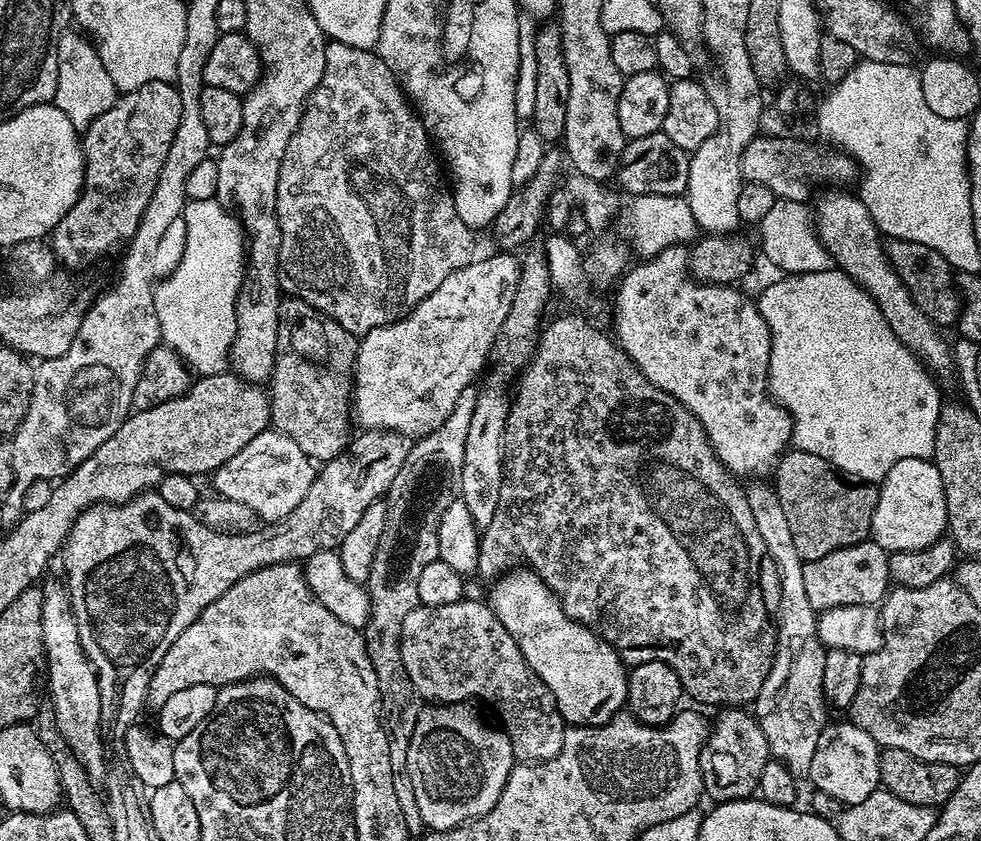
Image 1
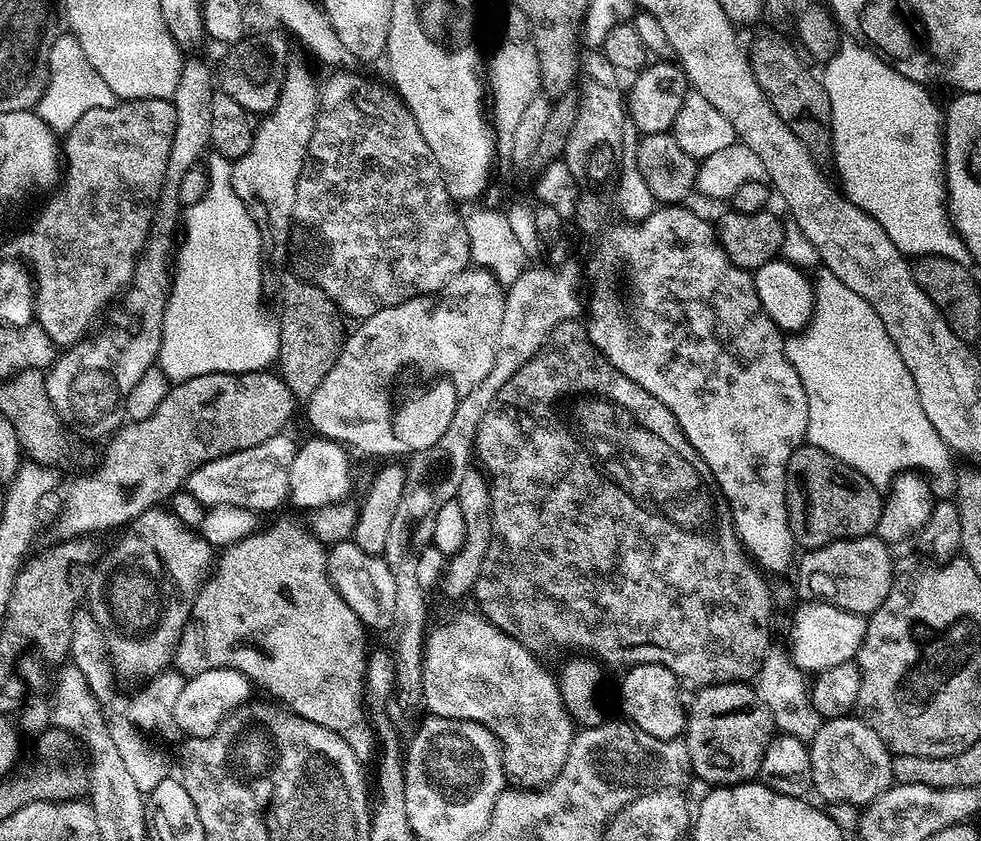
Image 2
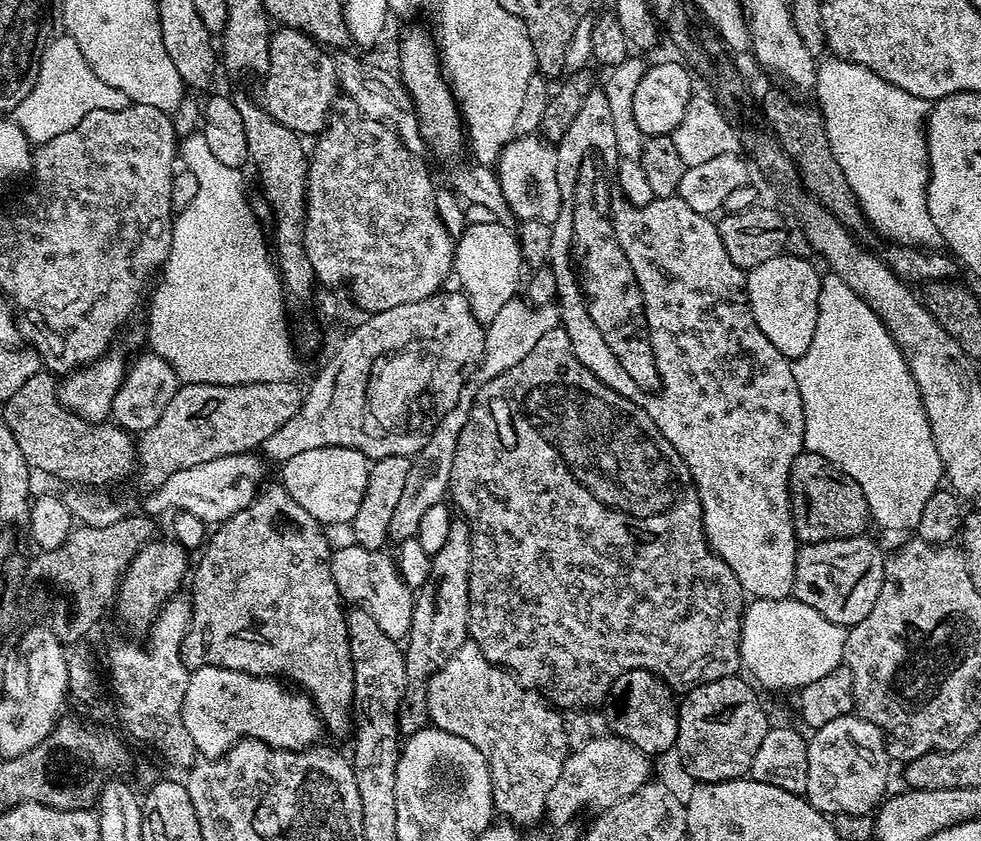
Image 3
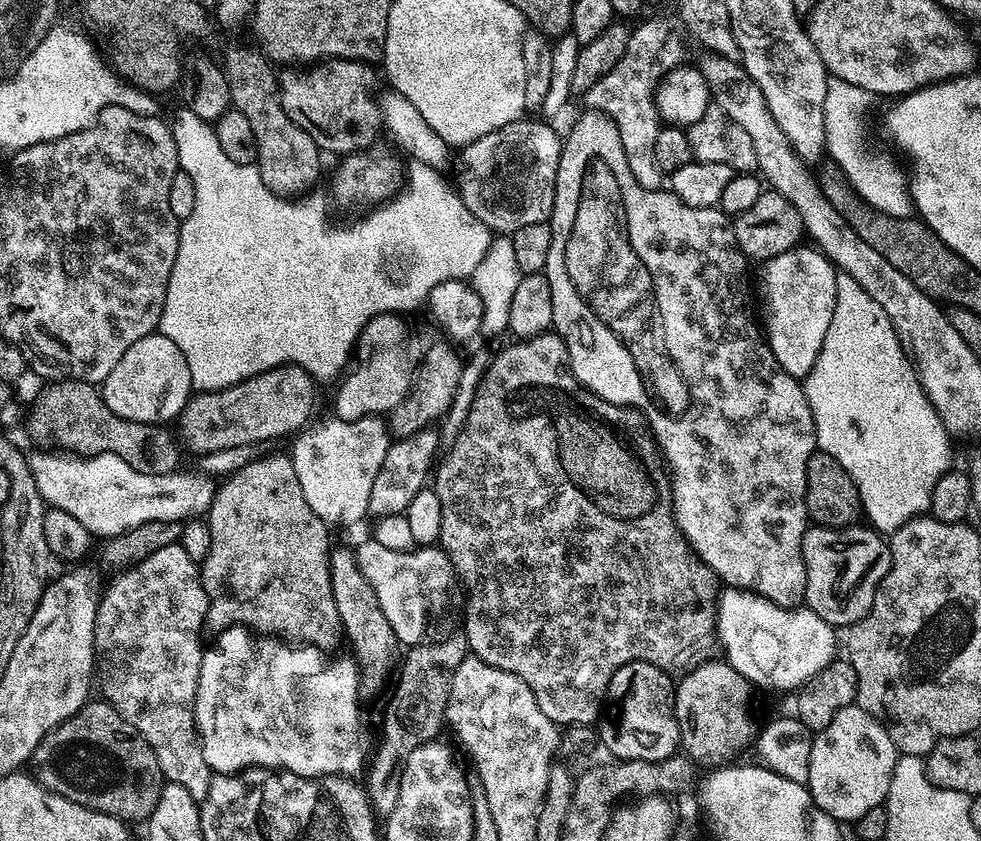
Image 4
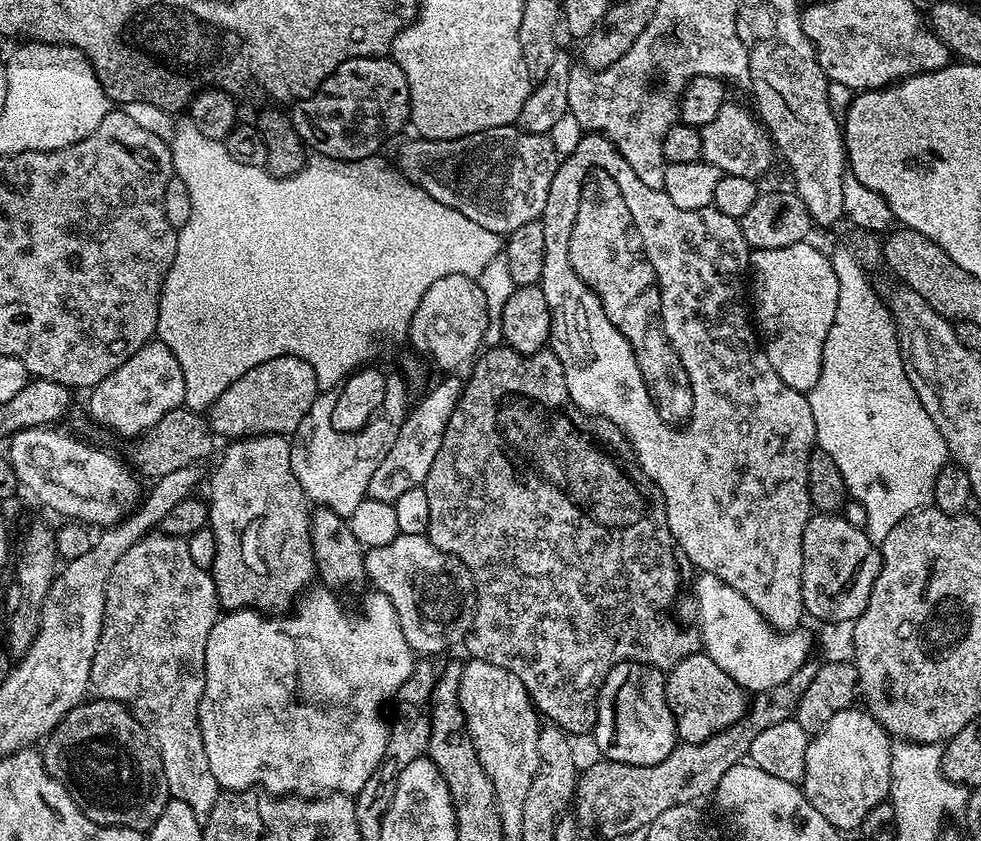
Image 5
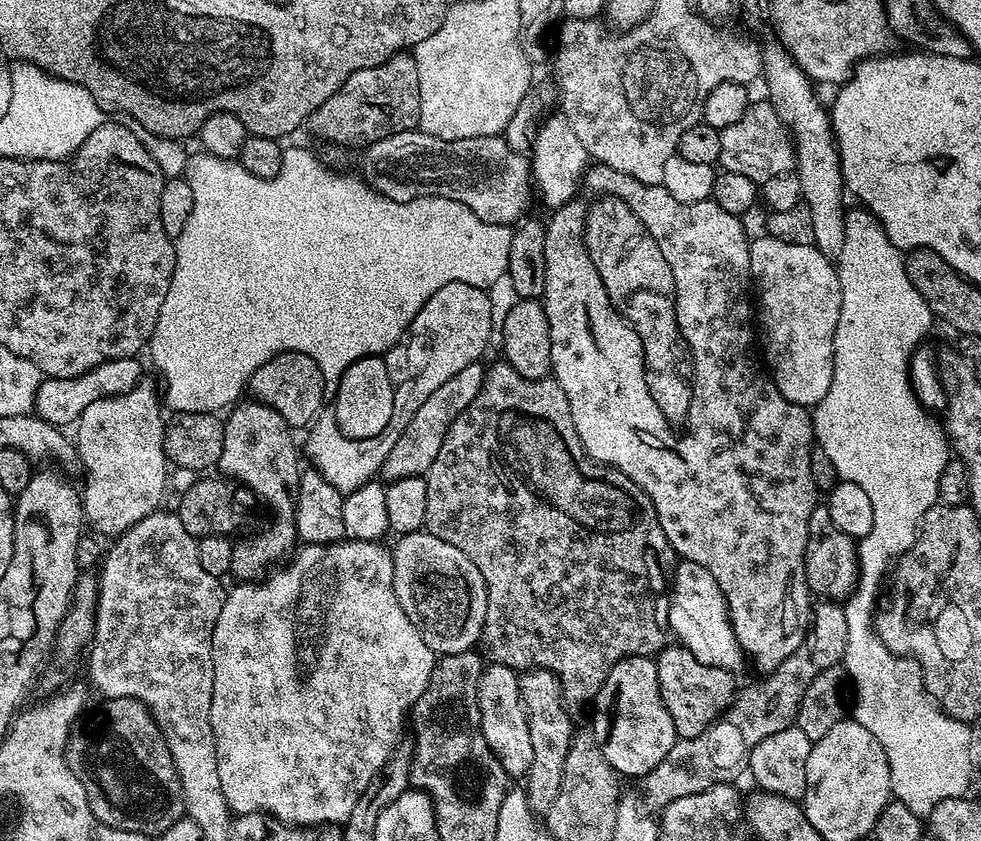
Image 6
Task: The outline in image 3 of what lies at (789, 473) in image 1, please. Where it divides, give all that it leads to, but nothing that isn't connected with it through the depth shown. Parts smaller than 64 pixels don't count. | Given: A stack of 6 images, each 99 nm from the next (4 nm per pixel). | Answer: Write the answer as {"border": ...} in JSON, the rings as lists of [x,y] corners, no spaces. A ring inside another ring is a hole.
{"border":[[[802,451],[794,458],[792,474],[788,479],[792,491],[792,521],[796,539],[801,545],[826,542],[838,538],[863,536],[869,531],[870,517],[866,494],[840,467],[817,452]]]}

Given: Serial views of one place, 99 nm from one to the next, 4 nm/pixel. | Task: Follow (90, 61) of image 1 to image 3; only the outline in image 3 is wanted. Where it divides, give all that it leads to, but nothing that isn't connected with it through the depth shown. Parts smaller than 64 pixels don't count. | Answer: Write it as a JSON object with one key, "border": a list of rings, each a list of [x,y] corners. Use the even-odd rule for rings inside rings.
{"border":[[[60,34],[45,47],[42,62],[38,70],[38,82],[34,82],[34,90],[22,98],[22,102],[14,110],[14,121],[23,129],[33,145],[45,144],[50,138],[58,138],[58,134],[66,134],[66,130],[74,130],[90,110],[122,110],[128,107],[128,96],[114,86],[102,82],[98,74],[86,62],[78,42],[67,34]]]}

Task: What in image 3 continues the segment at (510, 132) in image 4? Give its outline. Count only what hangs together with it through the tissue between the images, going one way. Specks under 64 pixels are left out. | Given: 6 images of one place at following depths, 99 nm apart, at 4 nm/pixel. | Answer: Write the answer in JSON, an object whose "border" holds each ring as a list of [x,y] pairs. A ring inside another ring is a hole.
{"border":[[[520,134],[509,140],[494,165],[502,192],[517,221],[541,220],[552,224],[560,213],[558,186],[558,154],[549,141],[536,134]]]}

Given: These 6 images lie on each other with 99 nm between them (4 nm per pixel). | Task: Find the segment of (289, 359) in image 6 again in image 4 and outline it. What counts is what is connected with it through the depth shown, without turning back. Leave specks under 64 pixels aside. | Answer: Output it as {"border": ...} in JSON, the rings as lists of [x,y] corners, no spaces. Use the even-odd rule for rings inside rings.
{"border":[[[283,364],[217,392],[197,391],[178,417],[184,444],[190,451],[196,452],[195,454],[203,454],[247,443],[272,442],[290,432],[299,433],[309,423],[307,420],[312,414],[312,403],[316,400],[315,387],[317,388],[317,385],[306,370],[302,370],[297,364]]]}

